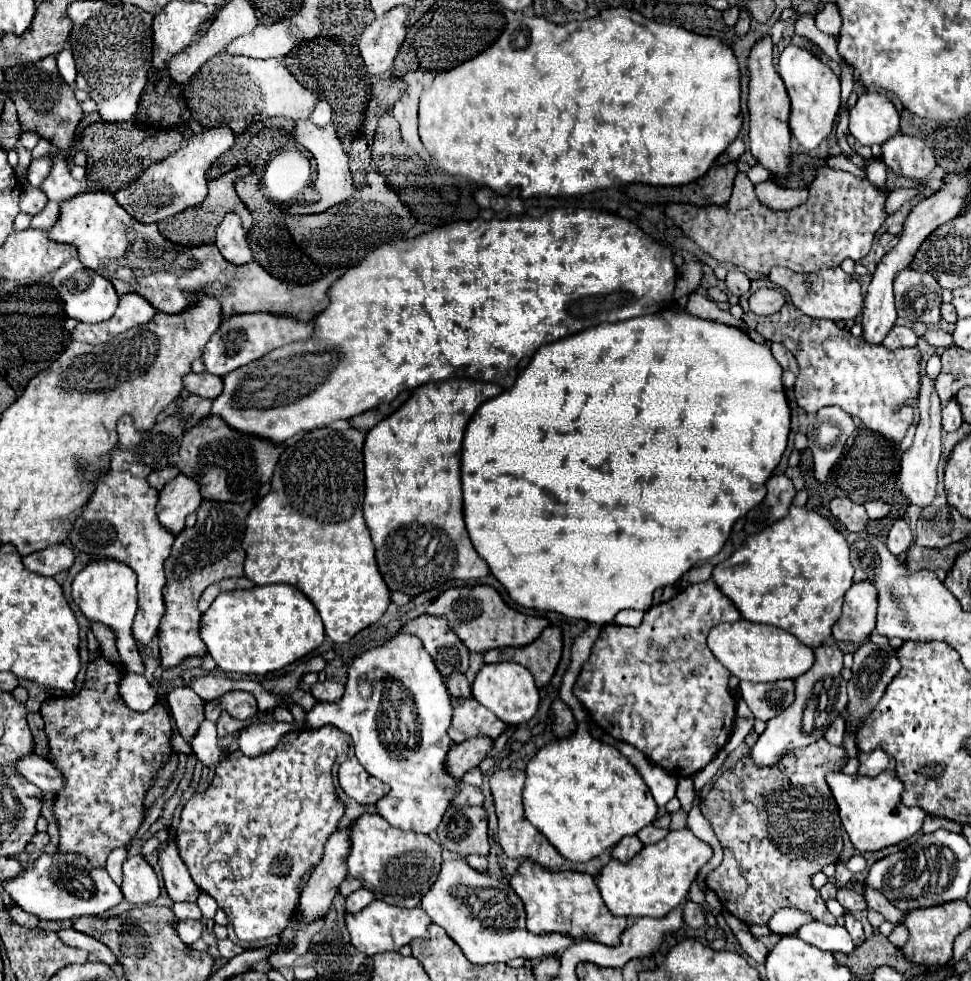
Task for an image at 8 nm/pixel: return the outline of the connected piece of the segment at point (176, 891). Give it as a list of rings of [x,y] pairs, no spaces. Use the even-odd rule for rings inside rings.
[[[173,842],[159,854],[159,864],[163,870],[165,888],[173,902],[195,902],[199,896],[199,888],[191,880],[191,874],[183,860],[177,856],[177,848]]]

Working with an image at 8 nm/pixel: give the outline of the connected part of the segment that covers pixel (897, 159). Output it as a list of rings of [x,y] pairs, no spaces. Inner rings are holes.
[[[897,134],[891,140],[887,140],[881,148],[881,160],[899,176],[921,182],[935,168],[933,150],[921,138]]]

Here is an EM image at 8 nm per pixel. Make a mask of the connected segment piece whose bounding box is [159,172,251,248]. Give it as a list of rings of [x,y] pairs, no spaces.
[[[227,172],[215,180],[209,182],[209,194],[207,198],[197,204],[197,206],[191,206],[187,208],[185,212],[179,212],[175,216],[171,216],[169,220],[161,220],[159,222],[159,232],[161,236],[165,236],[169,242],[177,244],[177,246],[203,246],[203,244],[213,244],[213,236],[215,236],[215,230],[217,230],[217,224],[221,224],[221,220],[225,218],[225,214],[229,212],[235,212],[237,216],[241,216],[243,220],[243,228],[249,230],[251,228],[251,212],[247,210],[247,206],[241,202],[241,198],[237,196],[235,192],[235,174],[233,172]]]

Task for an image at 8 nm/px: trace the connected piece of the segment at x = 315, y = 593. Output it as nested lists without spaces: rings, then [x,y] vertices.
[[[317,428],[317,430],[311,430],[305,438],[301,438],[297,444],[289,446],[283,454],[281,454],[281,460],[277,462],[277,468],[275,468],[275,476],[271,480],[271,492],[267,496],[263,496],[263,500],[249,512],[247,516],[247,532],[245,532],[245,552],[247,552],[247,558],[245,558],[245,576],[257,584],[257,586],[265,586],[265,584],[291,584],[295,588],[299,588],[317,608],[319,616],[323,618],[323,624],[325,624],[325,634],[333,640],[333,642],[349,642],[357,632],[361,632],[363,628],[367,628],[369,624],[375,624],[383,614],[385,610],[389,608],[391,604],[391,592],[377,568],[377,562],[375,562],[375,548],[373,548],[373,542],[371,542],[371,536],[369,536],[369,530],[367,530],[367,522],[363,518],[363,492],[365,492],[365,480],[363,480],[363,442],[365,442],[365,434],[349,428],[349,430],[343,430],[343,432],[337,432],[337,430],[331,430],[331,428]]]

